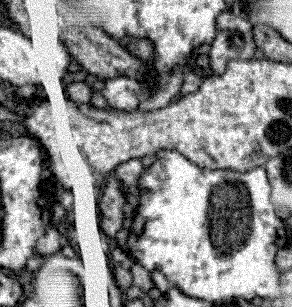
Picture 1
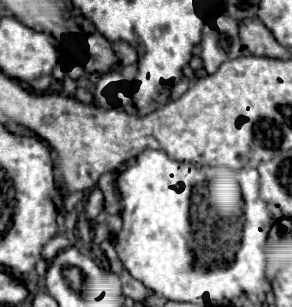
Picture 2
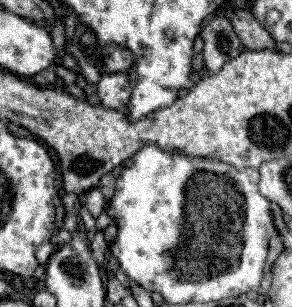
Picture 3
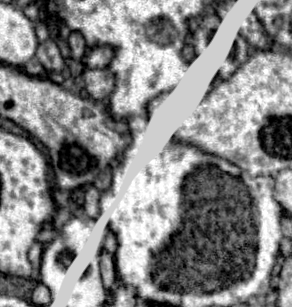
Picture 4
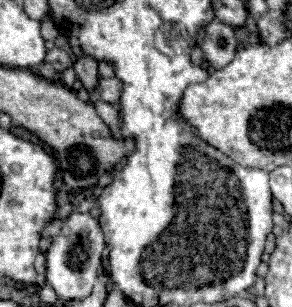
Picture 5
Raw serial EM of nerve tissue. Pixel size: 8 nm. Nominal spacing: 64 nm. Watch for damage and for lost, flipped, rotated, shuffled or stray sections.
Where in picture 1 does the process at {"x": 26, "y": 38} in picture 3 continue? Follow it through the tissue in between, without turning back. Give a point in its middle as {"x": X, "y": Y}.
{"x": 14, "y": 57}

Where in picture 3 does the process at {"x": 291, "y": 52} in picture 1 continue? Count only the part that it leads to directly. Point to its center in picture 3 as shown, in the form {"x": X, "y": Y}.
{"x": 252, "y": 35}

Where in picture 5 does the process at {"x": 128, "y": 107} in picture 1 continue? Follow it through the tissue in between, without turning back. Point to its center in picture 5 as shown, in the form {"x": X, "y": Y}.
{"x": 110, "y": 90}

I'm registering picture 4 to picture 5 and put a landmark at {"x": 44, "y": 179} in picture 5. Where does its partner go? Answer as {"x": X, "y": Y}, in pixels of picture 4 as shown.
{"x": 35, "y": 173}

